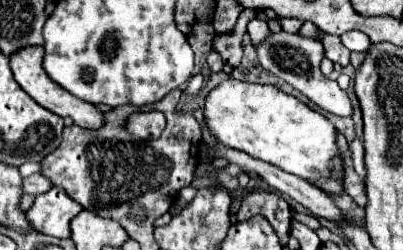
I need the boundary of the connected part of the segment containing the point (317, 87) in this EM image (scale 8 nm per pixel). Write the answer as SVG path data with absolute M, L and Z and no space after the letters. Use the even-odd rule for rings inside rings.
M277 31L277 33L271 33L265 41L261 41L255 47L255 51L257 51L257 59L265 71L281 77L285 83L289 83L291 87L301 91L309 101L319 105L323 111L329 111L339 117L351 115L351 101L349 101L347 93L337 85L337 81L331 81L319 69L319 65L323 61L323 53L325 53L321 41Z

